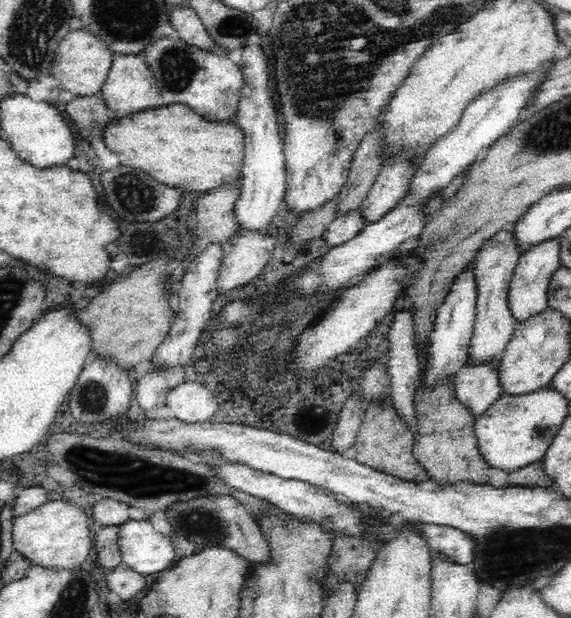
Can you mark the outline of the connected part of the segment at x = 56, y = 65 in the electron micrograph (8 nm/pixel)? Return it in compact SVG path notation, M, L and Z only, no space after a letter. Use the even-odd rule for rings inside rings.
M83 29L70 30L57 45L56 53L51 59L50 71L53 77L59 82L63 90L68 90L73 96L89 96L102 90L102 86L108 71L111 68L114 52L105 44L105 41L99 40L95 34Z

